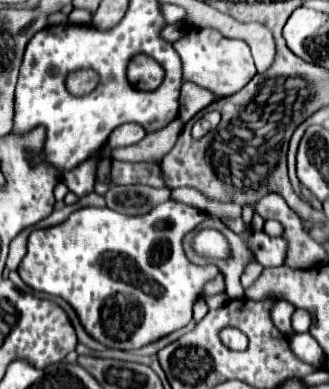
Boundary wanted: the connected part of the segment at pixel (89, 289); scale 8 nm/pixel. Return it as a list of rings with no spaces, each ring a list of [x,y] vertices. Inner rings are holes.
[[[168,199],[160,205],[156,205],[150,213],[140,215],[140,217],[122,215],[112,209],[84,207],[84,209],[74,211],[60,225],[54,225],[48,229],[34,229],[28,237],[28,253],[22,259],[18,273],[20,273],[22,281],[28,287],[32,287],[34,291],[44,291],[48,295],[56,295],[56,297],[62,297],[64,301],[68,301],[74,307],[74,311],[78,313],[84,329],[102,345],[114,347],[114,349],[130,349],[130,347],[140,349],[164,335],[170,335],[170,333],[186,327],[192,321],[192,307],[200,299],[204,285],[208,281],[212,281],[220,271],[226,281],[224,293],[228,295],[228,299],[242,297],[240,271],[246,269],[246,265],[254,261],[254,255],[247,240],[245,242],[240,235],[250,235],[252,227],[248,223],[244,223],[242,217],[222,219],[232,229],[231,231],[219,219],[213,217],[218,217],[218,215],[200,211],[196,207],[178,203],[174,199]],[[210,219],[220,223],[220,231],[228,239],[228,243],[232,247],[232,255],[226,261],[214,261],[216,267],[210,267],[210,265],[198,267],[198,265],[205,265],[207,259],[196,255],[192,248],[194,235],[186,235],[186,233],[192,231],[202,221],[210,221]]]

